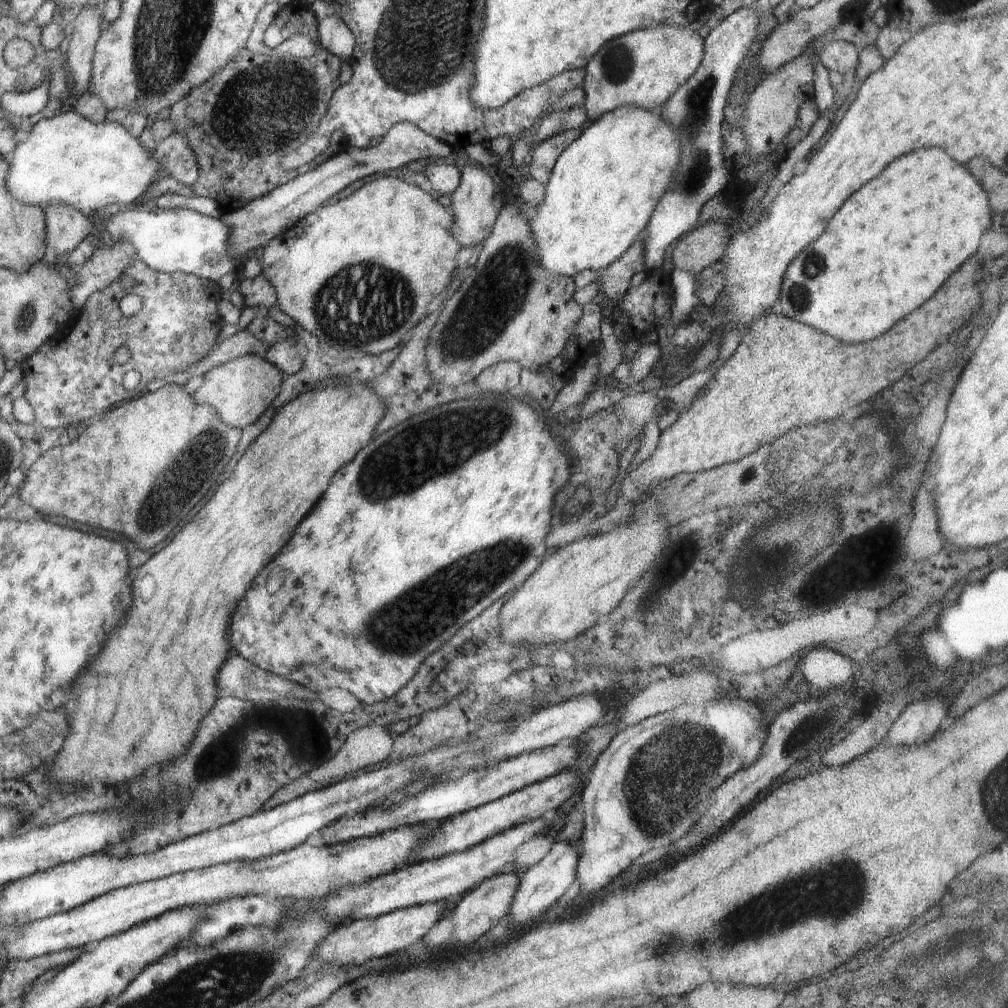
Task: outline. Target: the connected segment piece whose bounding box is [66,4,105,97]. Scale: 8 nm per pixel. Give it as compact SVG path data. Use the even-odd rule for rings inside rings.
M103 5L84 6L84 10L78 14L72 31L72 38L69 38L66 62L70 66L72 82L71 91L76 97L89 90L91 70L94 67L95 45L102 34L102 14L98 8Z

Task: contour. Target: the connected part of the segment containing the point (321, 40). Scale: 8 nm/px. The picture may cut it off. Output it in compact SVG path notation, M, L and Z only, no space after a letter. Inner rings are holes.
M326 16L318 24L318 43L326 52L334 54L341 62L350 59L354 51L355 38L340 16Z

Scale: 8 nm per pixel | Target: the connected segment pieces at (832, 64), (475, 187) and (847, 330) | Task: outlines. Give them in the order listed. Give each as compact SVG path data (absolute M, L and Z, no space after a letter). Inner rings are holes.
M830 40L822 44L817 58L827 70L845 75L855 72L858 67L858 56L857 46L844 42L844 40Z
M466 159L459 175L459 185L449 195L451 198L449 209L452 218L454 218L452 234L460 242L460 248L464 248L464 246L480 244L480 242L488 239L502 207L500 200L496 200L498 190L492 176L484 167L478 166L475 160Z
M920 148L904 154L854 192L826 230L792 260L784 274L777 311L850 344L872 340L922 306L974 255L982 236L992 227L993 216L980 182L942 148Z

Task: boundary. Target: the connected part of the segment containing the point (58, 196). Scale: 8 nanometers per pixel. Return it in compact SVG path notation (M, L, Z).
M75 111L38 120L26 140L16 144L8 164L12 170L12 192L20 196L18 200L45 209L48 206L72 206L90 215L112 204L122 207L136 205L150 185L162 177L160 164L146 148L142 147L139 138L132 136L122 124L106 120L94 124Z

